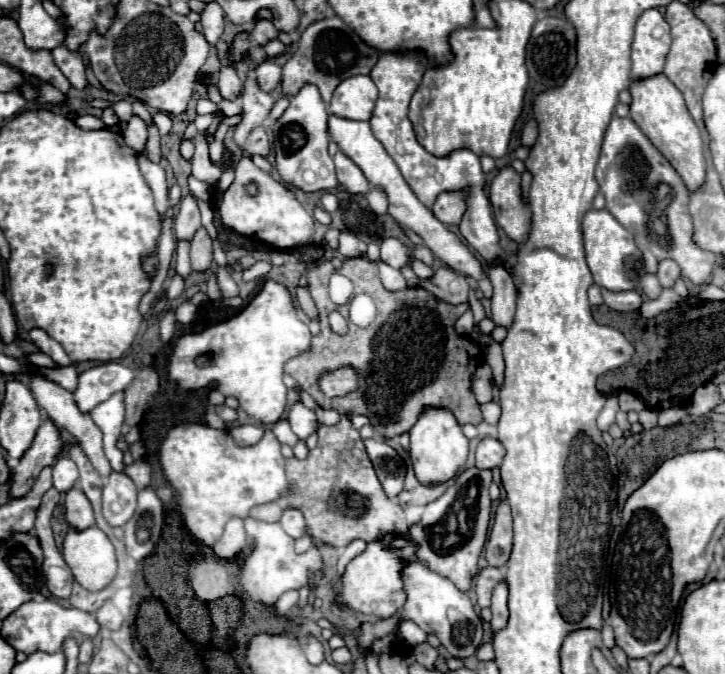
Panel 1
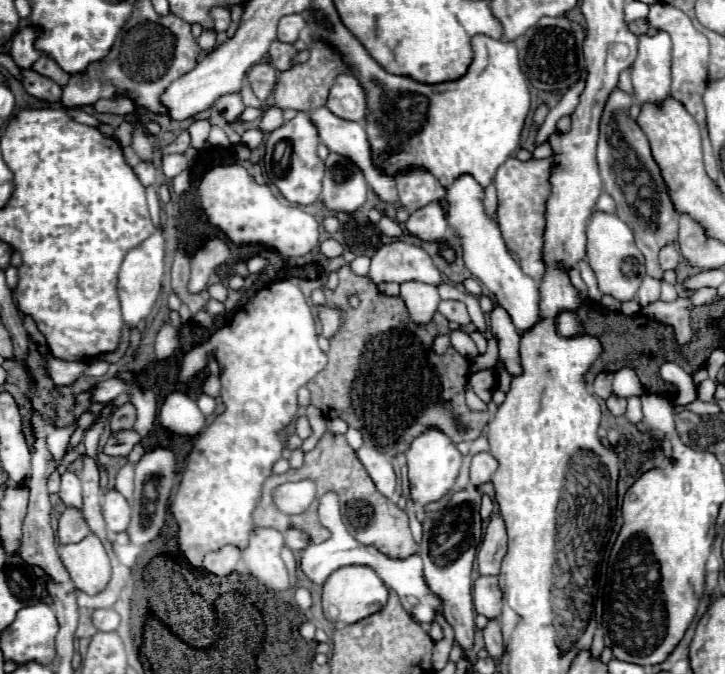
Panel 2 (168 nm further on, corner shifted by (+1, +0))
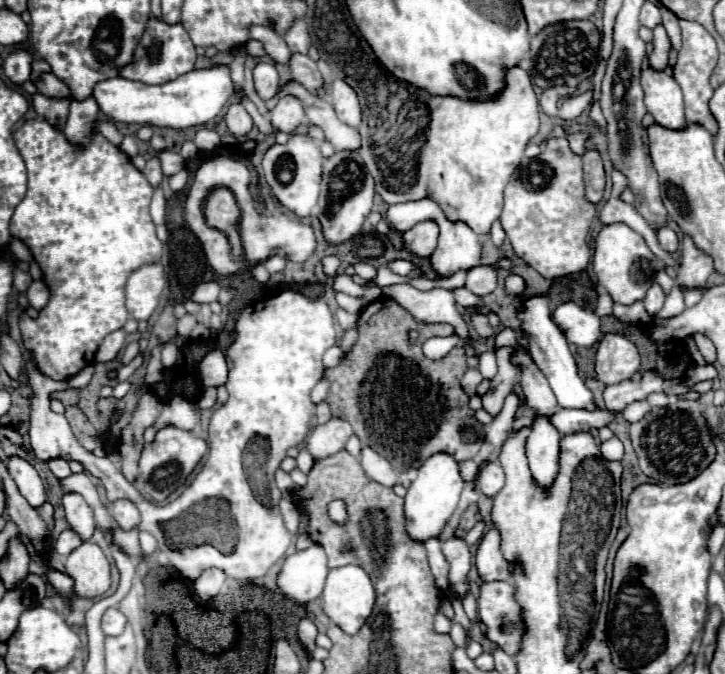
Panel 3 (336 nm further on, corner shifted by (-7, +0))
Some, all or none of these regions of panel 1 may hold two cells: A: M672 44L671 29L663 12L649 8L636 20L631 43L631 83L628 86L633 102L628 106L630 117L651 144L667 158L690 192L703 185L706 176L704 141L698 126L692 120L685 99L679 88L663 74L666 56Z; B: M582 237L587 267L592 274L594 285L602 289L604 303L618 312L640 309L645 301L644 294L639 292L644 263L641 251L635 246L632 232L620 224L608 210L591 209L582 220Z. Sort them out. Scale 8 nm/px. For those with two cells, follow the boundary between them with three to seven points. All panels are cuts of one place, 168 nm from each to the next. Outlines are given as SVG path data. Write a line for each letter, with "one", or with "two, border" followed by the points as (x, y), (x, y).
A: two, border (661, 73), (646, 77), (632, 79)
B: two, border (602, 289), (605, 288), (613, 291), (638, 290)

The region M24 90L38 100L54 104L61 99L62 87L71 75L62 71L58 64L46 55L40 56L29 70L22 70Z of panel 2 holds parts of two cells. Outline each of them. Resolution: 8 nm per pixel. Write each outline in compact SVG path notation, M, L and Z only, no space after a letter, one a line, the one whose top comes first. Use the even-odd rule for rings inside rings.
M46 55L40 56L33 66L31 66L33 72L37 72L40 76L45 76L49 80L54 80L58 86L64 87L68 84L71 75L62 71L62 68L58 67L58 64Z
M31 69L22 70L24 78L21 80L24 90L38 100L54 104L61 99L62 87L58 86L54 80L49 80L45 76L40 76Z

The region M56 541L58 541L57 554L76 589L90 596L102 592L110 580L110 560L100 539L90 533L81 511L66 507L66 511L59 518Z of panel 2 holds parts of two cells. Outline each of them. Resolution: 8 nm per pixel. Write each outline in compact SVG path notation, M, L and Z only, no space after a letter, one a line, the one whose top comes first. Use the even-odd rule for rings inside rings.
M66 507L66 511L60 516L56 531L56 541L59 545L80 542L90 535L90 528L82 517L82 512L72 507Z
M90 533L80 542L58 544L57 554L76 589L93 596L106 588L110 580L110 560L95 534Z

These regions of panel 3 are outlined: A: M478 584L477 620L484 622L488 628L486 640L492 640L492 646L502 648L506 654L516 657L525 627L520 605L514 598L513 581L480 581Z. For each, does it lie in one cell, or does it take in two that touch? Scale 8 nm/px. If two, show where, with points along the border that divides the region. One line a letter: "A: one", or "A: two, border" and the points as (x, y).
A: one

